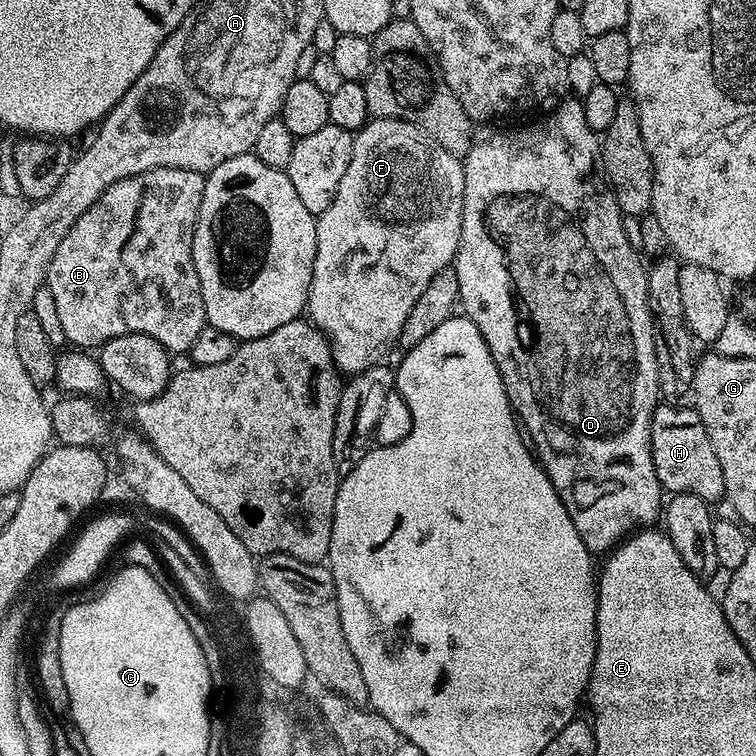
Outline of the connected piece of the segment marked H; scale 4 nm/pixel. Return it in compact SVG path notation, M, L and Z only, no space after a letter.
M676 402L657 403L652 415L650 450L654 458L654 474L658 474L658 482L665 493L685 492L709 502L719 501L724 496L724 479L722 466L718 466L718 454L714 454L710 446L710 438L702 426L702 418L697 414L695 407L679 408L678 405Z

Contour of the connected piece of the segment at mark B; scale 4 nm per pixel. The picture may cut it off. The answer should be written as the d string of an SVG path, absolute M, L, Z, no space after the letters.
M155 168L122 178L109 186L98 202L70 226L66 238L54 250L46 281L50 294L54 294L54 306L69 345L96 350L120 335L141 332L156 339L169 353L191 353L194 338L202 334L206 323L192 253L205 179L205 173L181 168Z

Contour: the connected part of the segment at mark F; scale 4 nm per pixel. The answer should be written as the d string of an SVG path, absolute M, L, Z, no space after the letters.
M372 118L355 133L352 138L350 166L346 166L346 174L342 174L342 182L338 182L338 194L334 194L334 202L326 206L321 216L316 217L316 253L314 254L314 270L308 291L306 305L307 319L311 320L323 332L332 348L332 361L344 374L355 374L372 368L385 359L384 355L393 347L397 347L402 326L406 326L406 318L410 318L410 310L414 310L414 302L422 295L422 290L430 286L430 278L444 268L449 267L456 259L460 231L462 230L462 210L464 209L464 166L461 157L446 154L434 138L430 138L418 126L405 120L394 118Z

